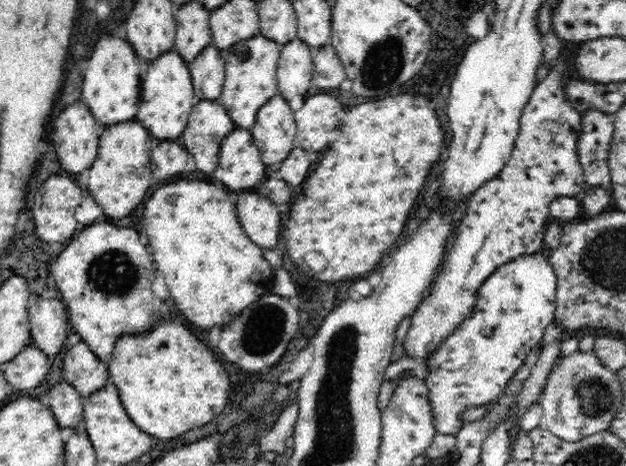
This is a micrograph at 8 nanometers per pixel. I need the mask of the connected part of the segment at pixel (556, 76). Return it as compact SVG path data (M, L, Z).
M563 60L554 61L554 63L555 67L550 71L550 75L535 85L524 107L519 135L515 139L507 164L494 179L487 181L470 195L467 215L447 257L447 264L440 273L431 296L420 303L411 315L411 324L402 342L404 357L412 357L419 362L430 359L440 349L444 339L448 339L448 335L452 335L464 323L464 319L472 315L478 301L480 287L494 271L519 257L532 255L545 249L543 239L547 219L551 216L550 202L555 197L561 195L572 197L582 191L585 177L578 157L578 141L583 133L583 117L565 100L561 88L565 82L566 63Z

